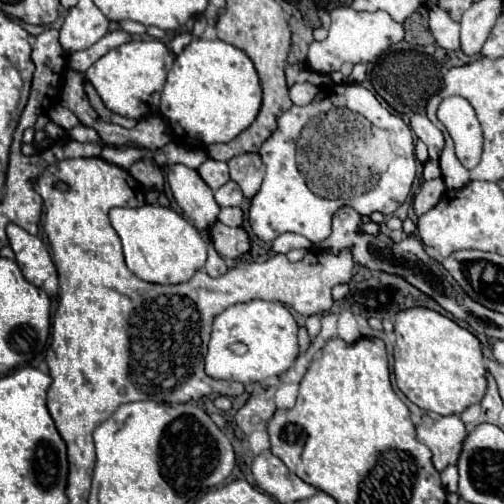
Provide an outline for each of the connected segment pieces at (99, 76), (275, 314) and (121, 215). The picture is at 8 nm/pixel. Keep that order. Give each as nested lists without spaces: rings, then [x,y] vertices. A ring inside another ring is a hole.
[[[149,39],[149,41],[129,41],[125,47],[111,49],[97,63],[93,63],[85,77],[95,87],[105,107],[123,117],[145,117],[147,113],[155,113],[159,109],[159,95],[165,85],[167,71],[171,69],[175,55],[167,51],[165,43]]]
[[[249,301],[225,309],[213,321],[205,373],[213,379],[231,379],[243,385],[285,373],[299,353],[297,323],[283,303]],[[247,351],[247,353],[245,353]]]
[[[143,205],[139,209],[115,207],[109,211],[113,229],[123,243],[127,267],[143,281],[149,283],[183,283],[189,281],[207,259],[207,241],[179,213],[161,205]]]

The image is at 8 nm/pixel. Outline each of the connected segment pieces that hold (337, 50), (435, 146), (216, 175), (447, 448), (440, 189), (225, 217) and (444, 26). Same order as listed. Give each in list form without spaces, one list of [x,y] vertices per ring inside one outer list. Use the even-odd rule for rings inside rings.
[[[337,7],[331,11],[331,27],[325,41],[315,41],[309,47],[309,65],[313,71],[321,75],[329,75],[333,71],[339,71],[343,63],[369,63],[375,57],[379,57],[387,47],[399,43],[403,39],[403,25],[393,21],[387,13],[365,13],[355,11],[351,7]]]
[[[413,115],[411,129],[429,147],[429,159],[439,159],[439,153],[443,151],[443,145],[445,145],[443,133],[425,115]]]
[[[207,159],[197,171],[199,171],[201,179],[203,179],[213,191],[217,191],[221,185],[225,185],[225,183],[229,181],[229,169],[227,169],[227,163],[223,163],[223,161]]]
[[[425,415],[421,425],[417,425],[417,439],[431,449],[433,465],[439,473],[447,465],[457,465],[465,437],[467,427],[457,415],[441,417],[439,421]]]
[[[431,179],[425,181],[425,185],[421,187],[421,191],[415,195],[413,199],[413,209],[417,215],[427,213],[431,207],[435,207],[439,203],[439,197],[445,193],[445,181],[443,179]]]
[[[223,207],[217,219],[229,227],[239,227],[243,223],[243,213],[239,207]]]
[[[439,5],[431,7],[429,11],[429,27],[431,33],[443,49],[459,49],[459,23],[449,17],[447,11],[443,11]]]

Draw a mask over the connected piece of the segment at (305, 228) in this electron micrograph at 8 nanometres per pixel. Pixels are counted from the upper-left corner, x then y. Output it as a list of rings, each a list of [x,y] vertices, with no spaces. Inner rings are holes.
[[[357,83],[323,87],[313,103],[287,109],[277,119],[279,127],[271,137],[283,137],[283,141],[291,137],[295,141],[295,133],[301,133],[307,121],[323,121],[323,187],[307,187],[297,169],[295,151],[287,153],[283,163],[264,163],[267,172],[263,185],[249,205],[249,223],[261,241],[269,243],[283,233],[299,233],[311,243],[319,243],[329,237],[331,215],[339,207],[351,205],[367,217],[375,211],[391,215],[409,197],[417,171],[411,129],[400,114],[383,107],[369,89]],[[349,183],[353,183],[355,195],[347,195]]]

